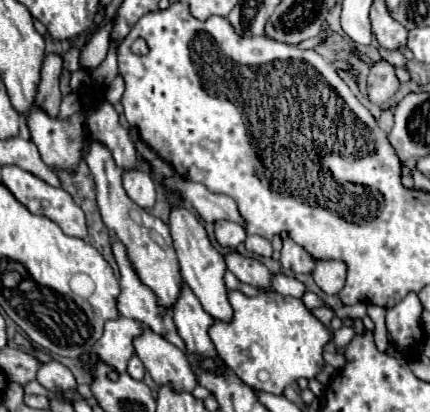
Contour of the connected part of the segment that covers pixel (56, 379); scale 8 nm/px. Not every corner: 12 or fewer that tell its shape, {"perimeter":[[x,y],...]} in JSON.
{"perimeter":[[58,361],[38,367],[36,381],[52,393],[76,387],[70,369]]}

